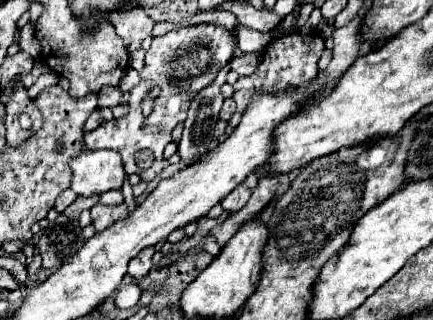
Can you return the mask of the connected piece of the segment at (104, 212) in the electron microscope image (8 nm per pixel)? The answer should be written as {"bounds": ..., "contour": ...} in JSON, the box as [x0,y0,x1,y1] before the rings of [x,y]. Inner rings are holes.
{"bounds":[91,204,127,232],"contour":[[[95,204],[91,208],[91,218],[93,218],[93,226],[97,232],[103,232],[107,226],[111,226],[117,220],[127,218],[127,204],[119,204],[119,206],[103,206],[103,204]]]}

